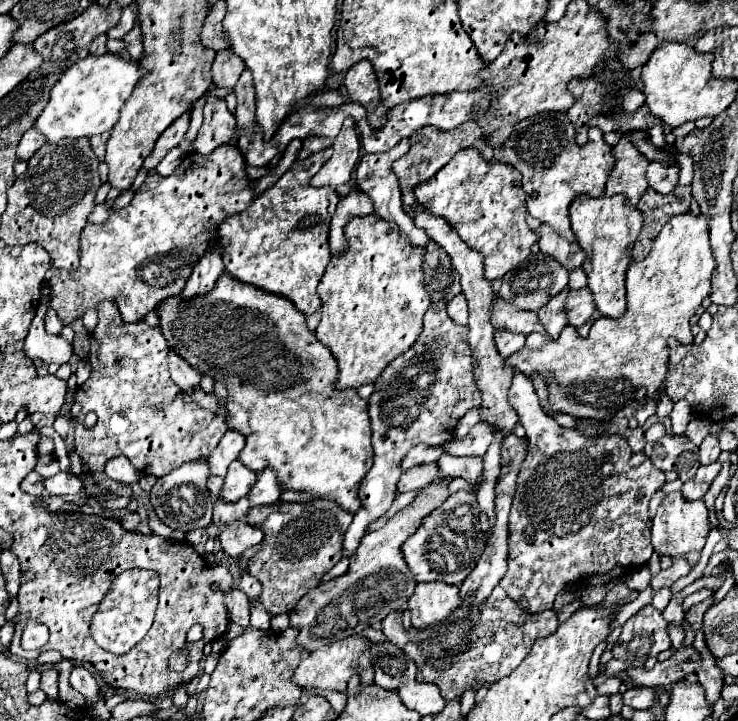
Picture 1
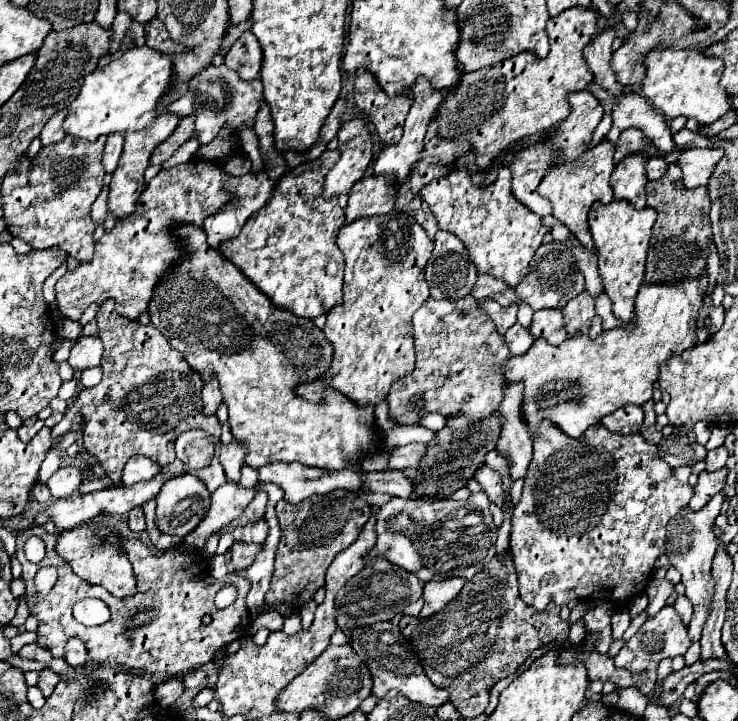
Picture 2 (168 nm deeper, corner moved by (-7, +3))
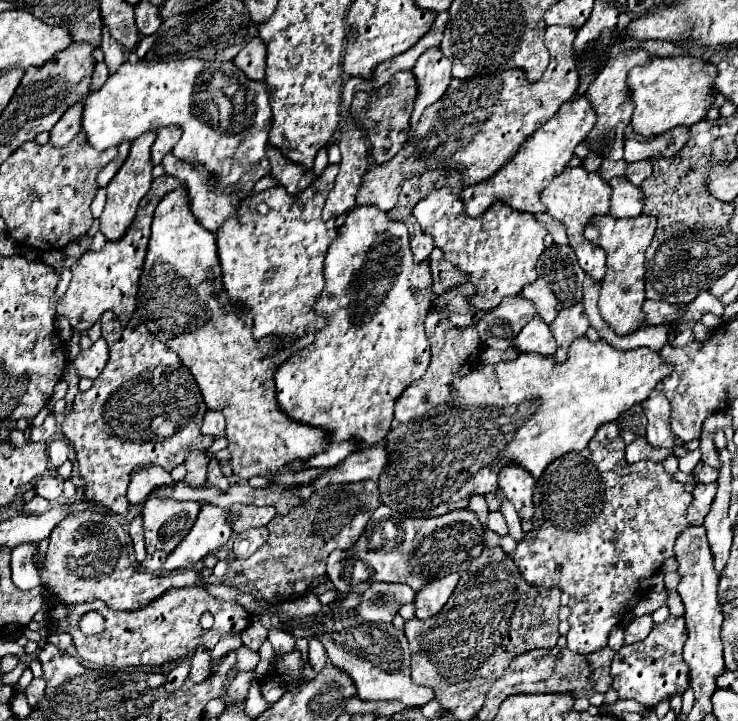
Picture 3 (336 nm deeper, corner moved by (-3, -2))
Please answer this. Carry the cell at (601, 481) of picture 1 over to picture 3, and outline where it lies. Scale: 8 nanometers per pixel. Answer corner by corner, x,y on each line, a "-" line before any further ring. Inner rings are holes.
608,422
604,426
600,426
600,430
596,432
596,436
592,438
590,446
584,448
582,452
570,452
570,454
564,454
556,460
552,460
542,476
538,478
536,482
536,488
534,488
534,516
532,516
532,530
524,532
524,538
518,542
514,554
512,554
512,560
514,564
520,568
522,572
522,578
530,584
530,586
536,586
536,588
558,588
560,592
566,592
570,594
570,630
566,634
568,638
568,648
572,652
578,652
578,654
590,654
590,652
596,652
596,650
602,650
608,642
608,634
610,630
622,622
622,614
634,610
634,606
648,598
650,594
650,582
644,582
648,578
652,578
658,568
664,564
666,558
672,558
674,556
674,538
680,530
684,530
684,526
688,526
686,522
686,508
688,504
692,502
692,494
684,490
684,484
676,482
670,474
664,472
662,464
660,462
652,462
652,460
640,460
640,462
634,462
632,466
626,462
624,458
624,440
620,438
620,430
616,426
616,422

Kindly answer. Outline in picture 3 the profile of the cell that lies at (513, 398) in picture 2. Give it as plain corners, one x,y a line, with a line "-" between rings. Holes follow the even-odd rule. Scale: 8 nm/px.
508,462
508,466
504,464
500,468
498,474
498,484
504,492
504,496
508,496
508,500
516,506
520,518
530,520
532,518
532,490
534,490
534,478
532,474
528,474
528,470
520,470
520,466
516,462

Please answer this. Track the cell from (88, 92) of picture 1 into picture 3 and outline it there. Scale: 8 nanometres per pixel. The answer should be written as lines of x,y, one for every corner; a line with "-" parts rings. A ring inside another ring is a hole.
196,58
124,62
100,90
88,92
82,110
82,132
96,150
118,146
122,140
134,140
148,130
172,124
182,126
176,158
202,162
220,178
220,186
236,182
244,198
250,196
252,186
262,176
270,174
264,154
270,122
272,110
264,82
246,78
232,62
204,62

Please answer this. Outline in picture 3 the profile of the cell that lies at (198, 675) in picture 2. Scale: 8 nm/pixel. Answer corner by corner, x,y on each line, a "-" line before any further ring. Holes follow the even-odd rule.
196,650
190,664
190,680
192,682
204,682
210,676
210,652
208,650

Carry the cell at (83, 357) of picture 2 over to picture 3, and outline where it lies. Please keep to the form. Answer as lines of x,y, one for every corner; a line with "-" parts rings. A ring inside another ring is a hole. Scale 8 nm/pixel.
100,338
88,350
82,350
74,360
72,366
80,378
96,378
108,360
108,344

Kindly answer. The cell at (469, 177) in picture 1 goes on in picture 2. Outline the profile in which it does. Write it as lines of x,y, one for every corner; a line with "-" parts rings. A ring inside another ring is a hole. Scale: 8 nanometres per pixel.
458,169
428,183
420,191
420,197
430,205
430,211
438,221
438,229
460,237
478,273
490,273
504,279
508,287
516,287
524,275
528,275
530,259
550,229
542,225
542,219
536,217
536,213
516,201
510,183
510,169
500,169
496,183
484,189
472,185
468,169

